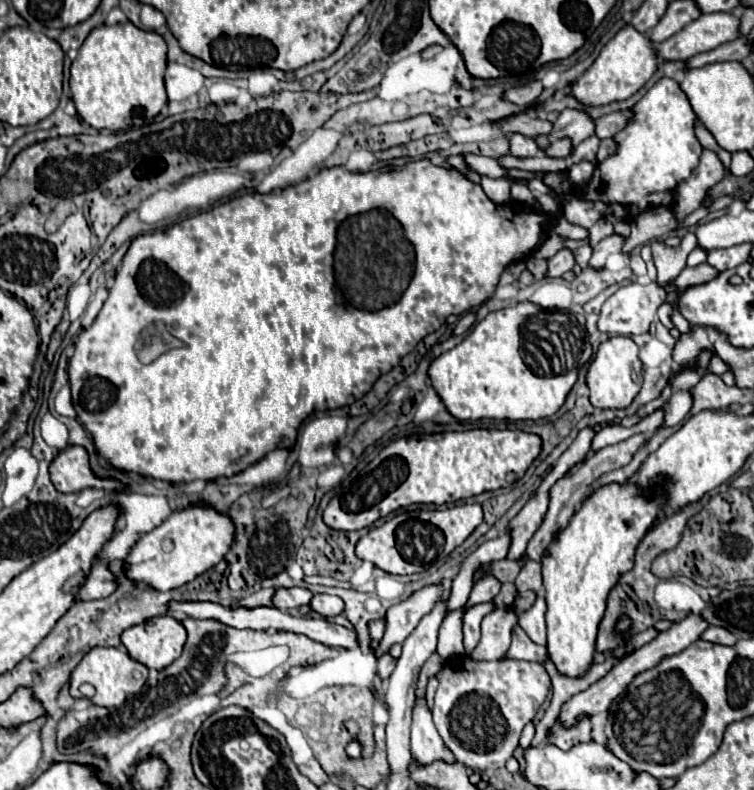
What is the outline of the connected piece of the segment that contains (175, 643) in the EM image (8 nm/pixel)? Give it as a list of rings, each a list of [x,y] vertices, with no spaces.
[[[157,615],[141,625],[123,631],[121,643],[127,653],[147,669],[165,669],[175,661],[185,645],[187,633],[171,615]]]

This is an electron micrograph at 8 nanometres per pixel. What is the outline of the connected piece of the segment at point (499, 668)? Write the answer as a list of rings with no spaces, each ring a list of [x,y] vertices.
[[[461,657],[455,661],[445,661],[441,671],[437,673],[437,691],[435,691],[432,718],[439,735],[443,737],[445,745],[455,753],[457,761],[475,769],[475,771],[489,771],[505,767],[505,761],[513,757],[513,751],[519,745],[519,735],[529,723],[537,709],[543,705],[549,689],[551,679],[541,663],[531,661],[475,661],[471,657]]]

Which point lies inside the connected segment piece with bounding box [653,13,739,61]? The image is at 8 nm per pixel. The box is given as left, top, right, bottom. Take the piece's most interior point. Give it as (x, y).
(709, 31)

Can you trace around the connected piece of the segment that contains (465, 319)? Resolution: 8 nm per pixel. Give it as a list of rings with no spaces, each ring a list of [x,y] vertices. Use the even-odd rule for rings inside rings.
[[[467,312],[466,314],[462,315],[460,319],[458,320],[452,335],[453,336],[459,336],[463,335],[466,331],[468,331],[472,325],[476,321],[476,314],[472,312]]]

